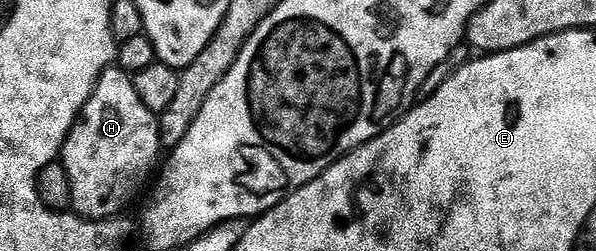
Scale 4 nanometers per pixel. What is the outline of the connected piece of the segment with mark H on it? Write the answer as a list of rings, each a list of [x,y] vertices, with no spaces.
[[[118,66],[108,67],[101,73],[94,93],[79,111],[69,137],[63,142],[61,162],[65,173],[69,173],[71,207],[74,214],[88,221],[102,221],[122,216],[126,212],[123,210],[142,193],[143,186],[147,182],[147,186],[152,182],[161,163],[159,151],[163,150],[158,118],[149,109],[145,109],[145,105],[141,105],[141,97],[137,97],[134,78],[127,72],[120,71]]]

